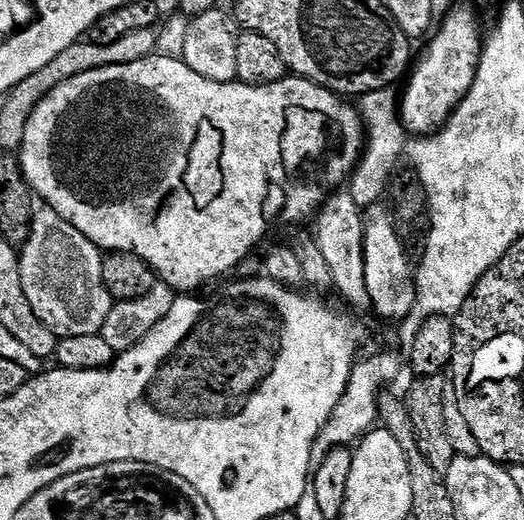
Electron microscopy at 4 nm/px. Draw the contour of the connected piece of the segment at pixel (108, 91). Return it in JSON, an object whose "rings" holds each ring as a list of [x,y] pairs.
{"rings":[[[154,53],[139,61],[91,69],[51,89],[51,93],[35,105],[27,121],[19,160],[34,196],[40,202],[42,199],[45,202],[42,204],[63,221],[75,225],[75,229],[79,229],[79,233],[83,233],[83,237],[90,239],[102,252],[139,257],[156,273],[158,280],[173,288],[174,292],[197,293],[204,283],[235,270],[264,241],[269,226],[276,219],[281,223],[301,223],[297,225],[305,225],[309,218],[312,220],[326,203],[325,187],[336,188],[336,183],[344,184],[352,176],[361,162],[367,136],[360,110],[354,104],[352,107],[348,98],[336,95],[310,79],[286,77],[258,87],[240,81],[220,83],[199,77],[195,69],[185,64],[184,58],[172,59],[161,54]]]}

